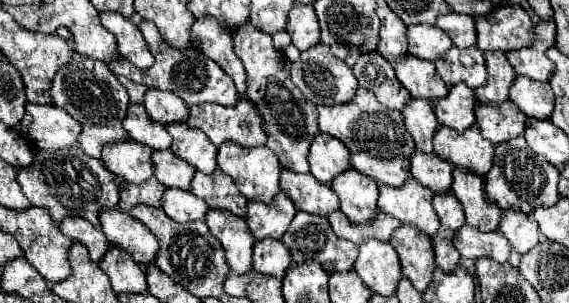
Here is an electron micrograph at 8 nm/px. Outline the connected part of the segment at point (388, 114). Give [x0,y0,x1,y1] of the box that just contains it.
[318,88,416,186]

